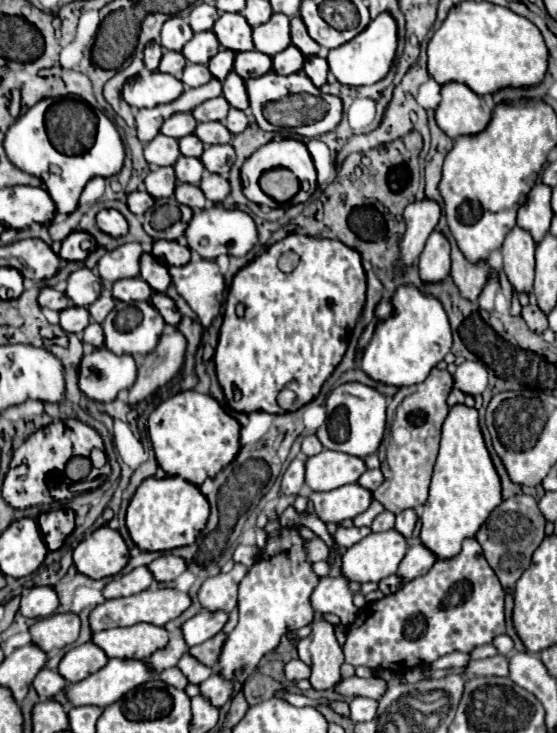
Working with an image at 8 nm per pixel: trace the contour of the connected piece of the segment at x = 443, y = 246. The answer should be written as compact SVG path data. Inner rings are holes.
M434 230L424 246L424 252L418 260L418 272L422 282L442 282L450 274L450 244L448 240Z

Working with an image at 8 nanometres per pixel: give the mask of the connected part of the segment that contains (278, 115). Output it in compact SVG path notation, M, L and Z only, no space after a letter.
M272 70L260 78L246 80L246 88L252 114L262 130L280 132L282 136L296 134L314 138L334 130L342 120L342 100L338 96L318 90L312 80L302 72L296 72L292 76L280 76Z

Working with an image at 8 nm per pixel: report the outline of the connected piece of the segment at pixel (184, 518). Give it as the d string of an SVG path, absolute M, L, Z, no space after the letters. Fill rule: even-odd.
M180 476L170 478L146 478L128 504L126 524L134 544L148 552L166 552L172 548L188 546L206 526L210 514L208 500L202 496L198 486L188 484Z

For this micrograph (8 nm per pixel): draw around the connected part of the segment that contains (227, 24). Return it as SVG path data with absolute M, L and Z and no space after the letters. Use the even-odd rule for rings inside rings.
M222 14L214 24L214 34L218 36L222 48L234 52L254 50L252 28L242 14Z

